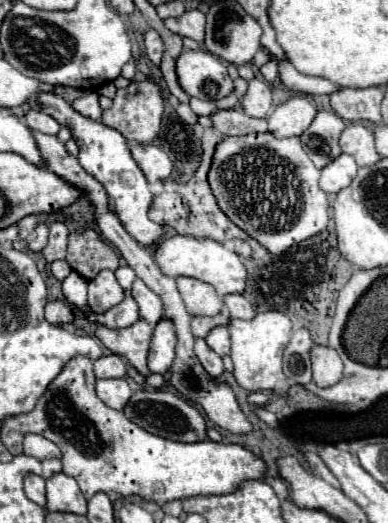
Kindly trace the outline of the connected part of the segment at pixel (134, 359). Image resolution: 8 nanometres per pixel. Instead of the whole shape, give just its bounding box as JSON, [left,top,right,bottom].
[95,320,153,376]

